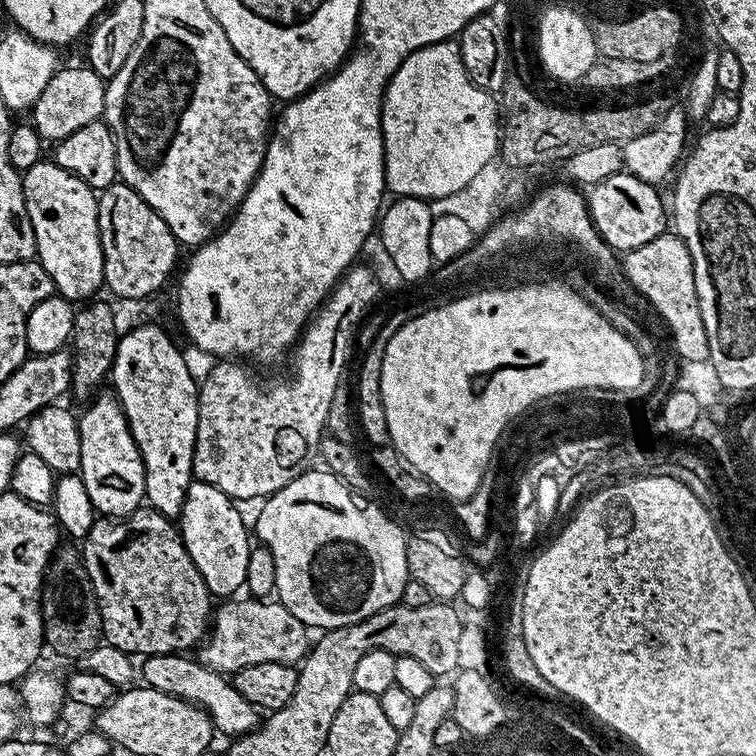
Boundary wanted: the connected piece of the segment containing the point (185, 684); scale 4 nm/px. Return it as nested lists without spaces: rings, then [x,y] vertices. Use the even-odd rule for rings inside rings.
[[[179,652],[143,657],[143,683],[162,694],[170,694],[188,700],[192,704],[197,704],[211,717],[215,731],[217,733],[225,732],[228,738],[244,736],[257,727],[258,710],[253,704],[246,702],[246,698],[242,698],[242,694],[238,694],[238,690],[233,686],[231,679],[225,673],[216,672],[213,668],[201,664],[199,659],[192,657],[191,660],[190,657],[191,655]]]

